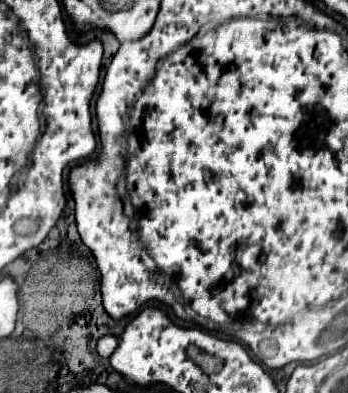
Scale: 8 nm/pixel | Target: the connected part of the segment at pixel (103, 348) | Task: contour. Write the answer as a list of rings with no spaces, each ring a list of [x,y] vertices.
[[[102,336],[100,340],[98,340],[98,346],[96,346],[96,350],[98,350],[98,354],[102,356],[102,358],[110,358],[110,354],[114,352],[114,348],[116,348],[116,344],[118,344],[118,340],[116,340],[116,336]]]

